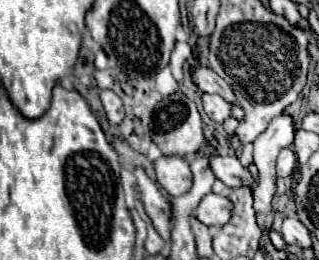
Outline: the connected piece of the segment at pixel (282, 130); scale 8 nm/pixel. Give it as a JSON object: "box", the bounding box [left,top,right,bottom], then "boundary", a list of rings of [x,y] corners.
{"box":[253,111,295,229],"boundary":[[[283,111],[253,141],[253,161],[259,169],[259,187],[257,191],[253,191],[255,199],[253,207],[257,213],[259,227],[269,229],[273,223],[271,199],[275,193],[275,159],[283,147],[289,147],[293,143],[293,135],[295,135],[293,117]]]}

